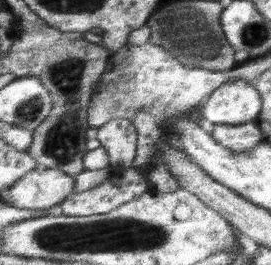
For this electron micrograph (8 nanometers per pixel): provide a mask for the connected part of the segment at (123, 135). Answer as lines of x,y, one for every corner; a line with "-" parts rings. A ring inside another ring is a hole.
114,119
92,133
107,150
109,164
128,168
135,159
138,133
127,119

